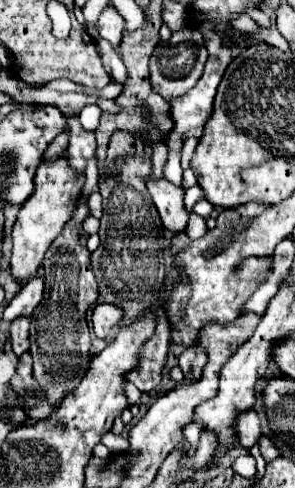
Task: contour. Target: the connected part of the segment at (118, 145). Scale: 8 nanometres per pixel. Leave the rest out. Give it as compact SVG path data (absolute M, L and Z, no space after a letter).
M115 131L109 143L109 151L107 151L107 159L105 159L105 167L111 173L113 171L113 161L119 157L129 157L133 155L133 135L129 131Z

